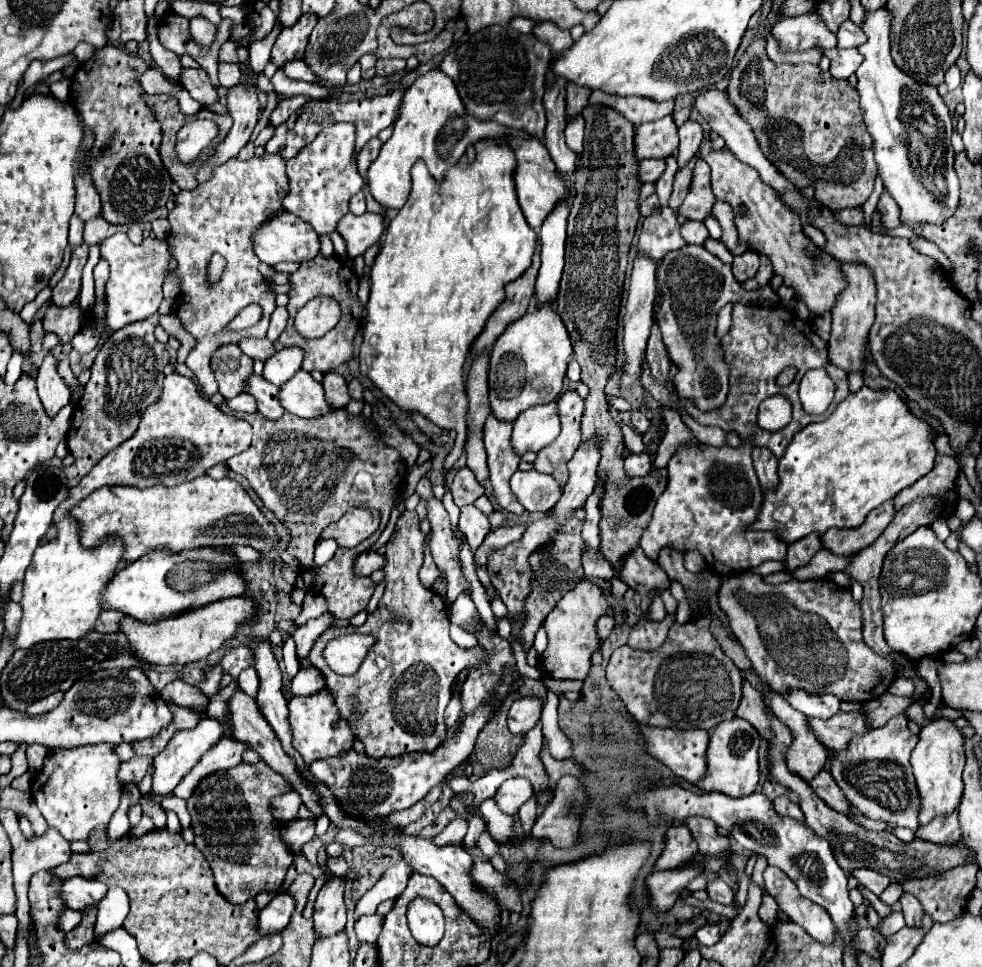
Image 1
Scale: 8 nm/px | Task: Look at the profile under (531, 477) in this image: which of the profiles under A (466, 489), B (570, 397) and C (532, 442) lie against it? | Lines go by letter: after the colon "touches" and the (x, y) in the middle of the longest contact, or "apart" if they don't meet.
A: apart
B: touches (549, 475)
C: apart

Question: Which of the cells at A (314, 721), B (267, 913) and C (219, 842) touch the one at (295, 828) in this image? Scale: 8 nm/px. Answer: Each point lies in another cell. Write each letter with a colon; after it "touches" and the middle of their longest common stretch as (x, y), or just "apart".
A: apart
B: apart
C: touches (284, 841)

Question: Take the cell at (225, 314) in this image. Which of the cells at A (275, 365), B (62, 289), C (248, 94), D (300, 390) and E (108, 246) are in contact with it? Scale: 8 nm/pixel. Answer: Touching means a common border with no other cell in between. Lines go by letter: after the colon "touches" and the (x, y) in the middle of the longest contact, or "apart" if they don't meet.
A: apart
B: apart
C: touches (216, 168)
D: apart
E: touches (170, 247)

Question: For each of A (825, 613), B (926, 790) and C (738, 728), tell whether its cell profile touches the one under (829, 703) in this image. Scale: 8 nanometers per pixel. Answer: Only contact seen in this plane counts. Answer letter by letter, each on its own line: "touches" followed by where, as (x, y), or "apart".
A: touches (812, 693)
B: apart
C: apart

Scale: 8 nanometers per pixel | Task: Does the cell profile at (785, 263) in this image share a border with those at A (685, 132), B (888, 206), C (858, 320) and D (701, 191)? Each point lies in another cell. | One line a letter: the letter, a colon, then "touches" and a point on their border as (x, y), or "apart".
A: touches (698, 146)
B: apart
C: touches (844, 286)
D: touches (709, 177)

